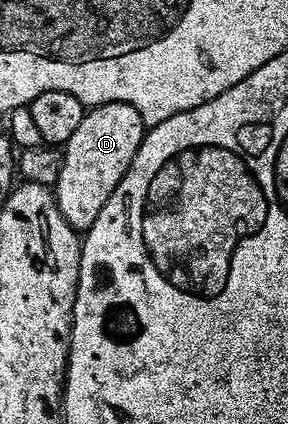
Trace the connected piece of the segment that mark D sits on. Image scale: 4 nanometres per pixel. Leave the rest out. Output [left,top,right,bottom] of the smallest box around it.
[55,103,146,231]

